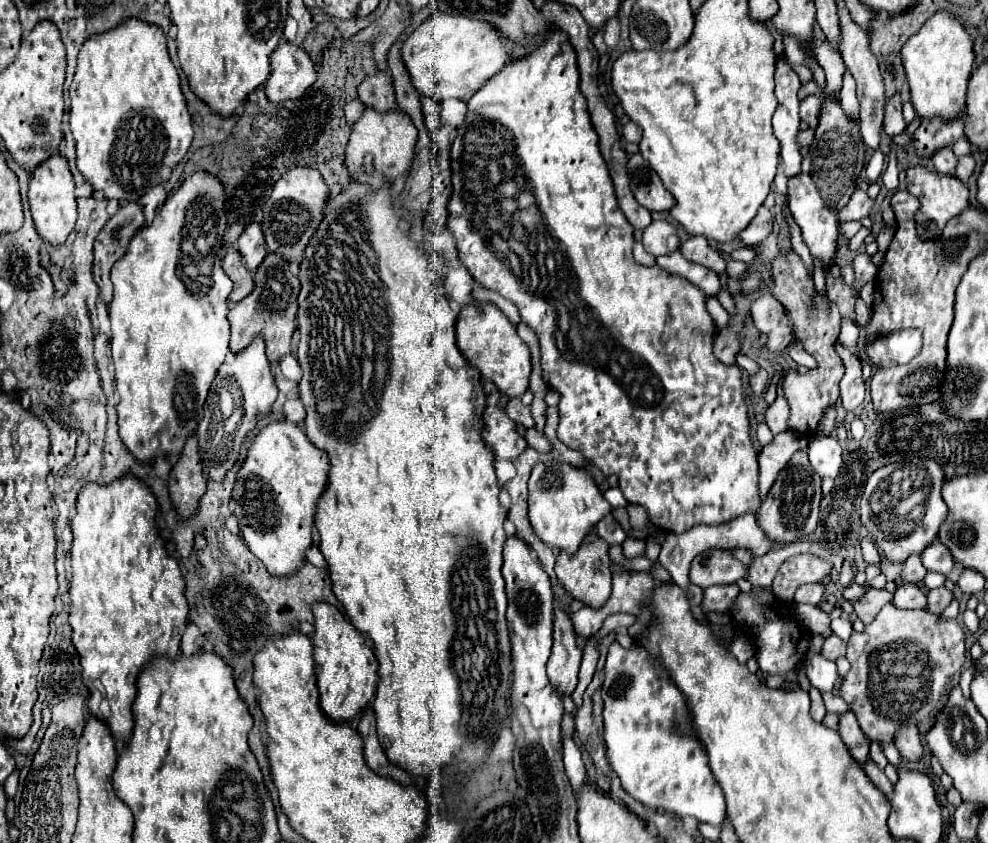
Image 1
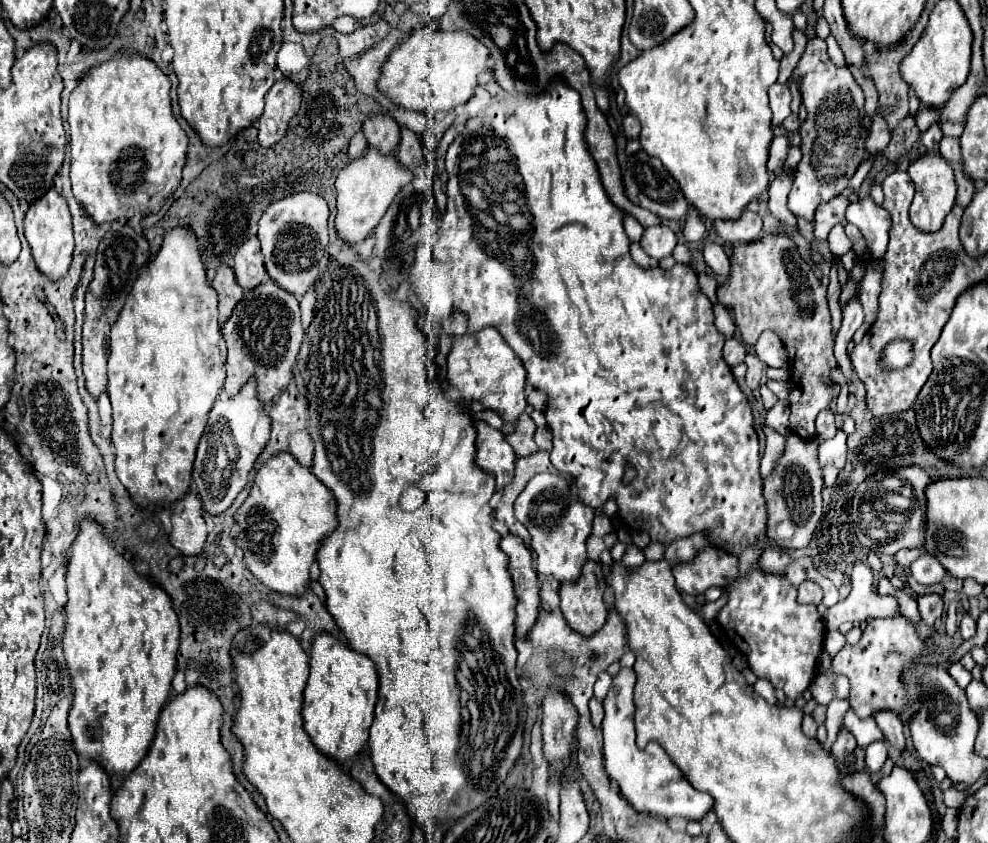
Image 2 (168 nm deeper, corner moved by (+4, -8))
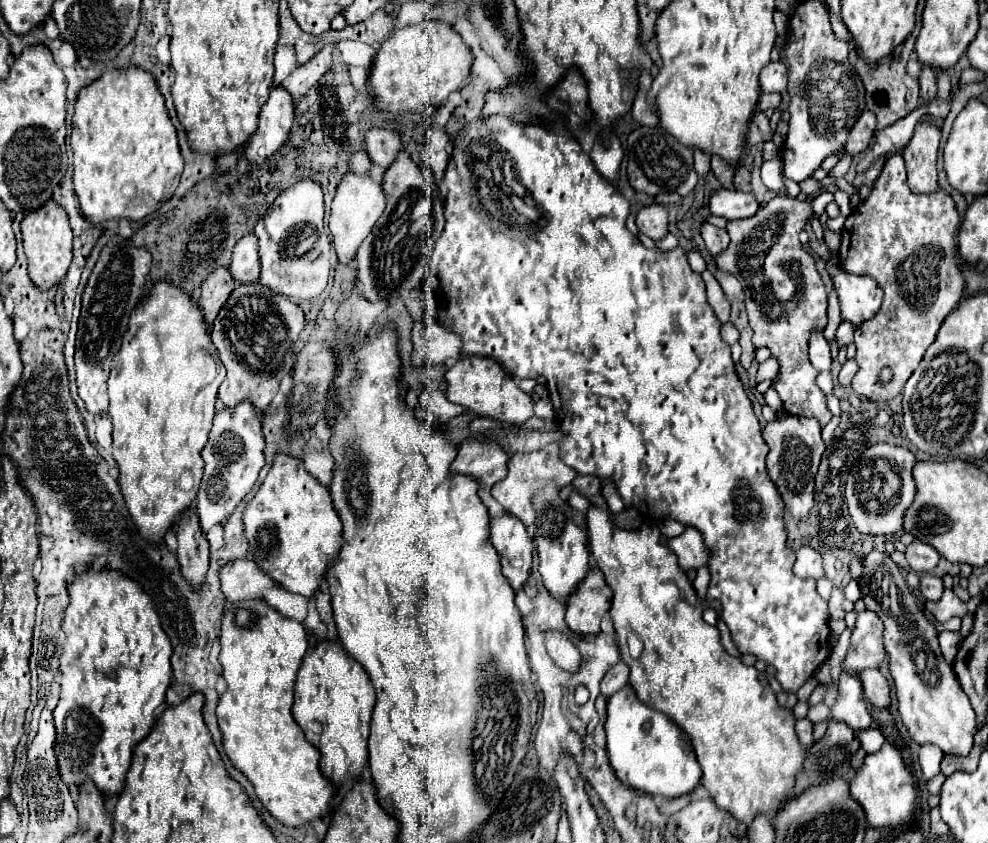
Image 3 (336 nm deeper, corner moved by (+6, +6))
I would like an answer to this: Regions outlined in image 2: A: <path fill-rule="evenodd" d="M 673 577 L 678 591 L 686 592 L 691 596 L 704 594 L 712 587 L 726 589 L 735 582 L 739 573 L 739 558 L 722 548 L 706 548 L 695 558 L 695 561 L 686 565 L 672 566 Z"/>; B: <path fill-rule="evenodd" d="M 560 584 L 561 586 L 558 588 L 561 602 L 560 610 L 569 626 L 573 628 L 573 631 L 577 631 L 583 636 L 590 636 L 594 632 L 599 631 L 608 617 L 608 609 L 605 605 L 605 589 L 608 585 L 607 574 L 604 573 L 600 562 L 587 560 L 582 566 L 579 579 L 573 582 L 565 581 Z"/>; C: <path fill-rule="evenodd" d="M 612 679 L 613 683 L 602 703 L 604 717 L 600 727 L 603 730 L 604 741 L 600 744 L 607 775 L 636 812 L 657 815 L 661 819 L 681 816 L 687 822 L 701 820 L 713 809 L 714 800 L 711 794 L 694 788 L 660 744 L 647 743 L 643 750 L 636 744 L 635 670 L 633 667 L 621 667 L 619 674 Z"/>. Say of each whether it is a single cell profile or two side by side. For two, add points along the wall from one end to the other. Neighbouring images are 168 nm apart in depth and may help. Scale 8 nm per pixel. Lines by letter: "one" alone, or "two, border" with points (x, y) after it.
A: one
B: one
C: one

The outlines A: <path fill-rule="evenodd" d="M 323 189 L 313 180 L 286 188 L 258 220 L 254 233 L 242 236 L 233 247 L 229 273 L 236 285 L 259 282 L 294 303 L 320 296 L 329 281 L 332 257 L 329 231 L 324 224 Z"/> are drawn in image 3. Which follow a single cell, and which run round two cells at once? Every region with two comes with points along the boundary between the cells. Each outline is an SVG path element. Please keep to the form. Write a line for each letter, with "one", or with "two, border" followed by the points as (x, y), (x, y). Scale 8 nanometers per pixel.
A: two, border (254, 232), (259, 263), (258, 281)

